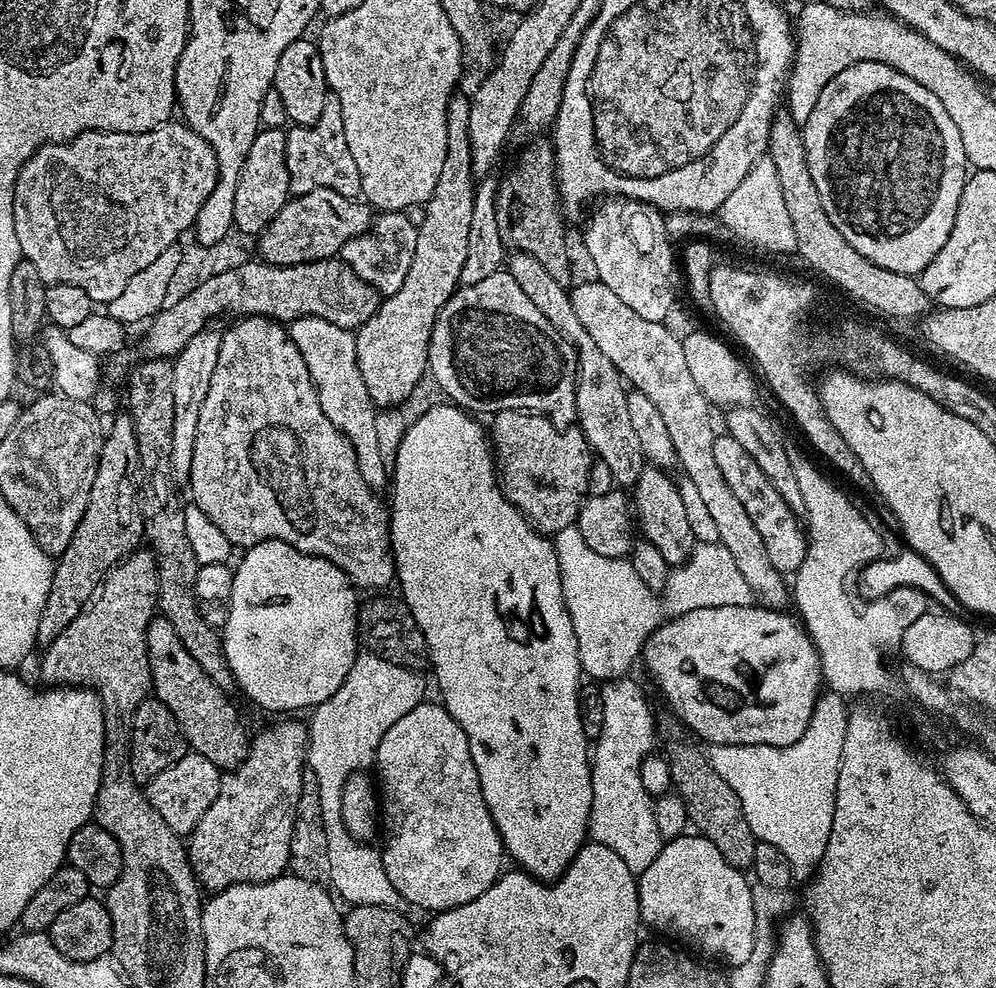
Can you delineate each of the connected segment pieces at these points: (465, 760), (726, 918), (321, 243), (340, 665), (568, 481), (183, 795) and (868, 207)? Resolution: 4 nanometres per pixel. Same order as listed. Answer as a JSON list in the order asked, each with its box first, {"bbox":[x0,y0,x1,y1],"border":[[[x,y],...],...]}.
[{"bbox":[374,702,506,914],"border":[[[421,702],[418,706],[414,706],[414,710],[410,710],[410,714],[398,718],[398,722],[394,722],[394,726],[390,726],[390,730],[386,730],[386,734],[382,734],[382,742],[378,742],[376,751],[374,776],[378,781],[378,796],[382,801],[382,840],[384,836],[382,855],[386,878],[390,878],[394,890],[398,890],[398,894],[402,894],[405,905],[412,907],[413,904],[416,908],[425,908],[428,914],[435,914],[450,910],[454,906],[466,906],[466,902],[474,902],[474,898],[478,898],[478,894],[485,892],[495,880],[500,879],[502,869],[505,867],[503,864],[504,860],[506,861],[506,853],[504,839],[500,837],[494,826],[494,818],[486,806],[486,798],[482,798],[482,782],[478,778],[478,770],[474,770],[474,758],[470,758],[470,742],[462,730],[462,726],[458,726],[458,722],[454,722],[452,715],[444,709],[443,703],[428,703]]]},{"bbox":[638,834,756,966],"border":[[[685,834],[667,841],[660,848],[658,858],[654,858],[654,862],[650,862],[650,866],[646,866],[646,870],[638,876],[641,921],[668,936],[677,936],[681,945],[697,948],[701,957],[713,956],[727,966],[746,962],[744,956],[750,958],[748,948],[754,950],[756,941],[756,915],[754,906],[748,908],[748,897],[752,892],[744,892],[744,885],[750,882],[749,877],[743,871],[736,876],[741,869],[732,872],[733,868],[722,854],[718,854],[718,846],[702,835]]]},{"bbox":[259,188,374,266],"border":[[[319,188],[310,190],[310,194],[292,196],[282,210],[278,210],[278,218],[266,226],[266,230],[260,233],[259,259],[266,264],[277,264],[278,266],[290,266],[291,264],[314,264],[317,260],[333,259],[350,242],[352,238],[358,238],[362,233],[368,231],[374,219],[374,209],[371,204],[360,198],[343,196],[334,190]]]},{"bbox":[222,540,358,714],"border":[[[267,540],[261,544],[254,544],[243,553],[240,565],[235,565],[232,574],[232,593],[230,594],[230,614],[222,629],[222,639],[224,641],[224,653],[226,662],[236,679],[237,689],[245,692],[254,703],[260,708],[265,708],[268,712],[280,712],[276,714],[296,714],[299,708],[314,710],[326,698],[330,698],[346,682],[346,674],[350,674],[350,666],[354,666],[358,655],[358,600],[356,604],[357,589],[354,587],[348,575],[341,568],[334,566],[329,560],[323,560],[317,556],[308,556],[304,552],[298,551],[294,546],[290,546],[281,540]]]},{"bbox":[490,410,594,534],"border":[[[527,410],[498,412],[493,420],[496,421],[492,428],[490,424],[490,443],[494,449],[498,479],[504,489],[505,498],[541,534],[555,534],[563,528],[573,527],[579,521],[580,508],[589,495],[588,479],[592,476],[592,460],[594,464],[594,453],[584,433],[576,426],[559,428],[547,416]]]},{"bbox":[146,751,222,838],"border":[[[188,751],[185,756],[178,758],[174,766],[166,766],[157,776],[148,781],[146,785],[146,795],[150,806],[174,830],[177,836],[184,838],[192,833],[194,826],[210,810],[210,802],[218,798],[220,781],[222,779],[221,769],[210,762],[210,758],[202,758],[202,754],[194,751]]]},{"bbox":[802,62,970,277],"border":[[[858,62],[842,70],[842,74],[830,78],[830,82],[826,82],[822,94],[818,94],[818,102],[814,102],[814,110],[810,110],[810,118],[802,125],[802,131],[806,146],[806,162],[810,166],[810,175],[814,177],[814,186],[818,186],[822,206],[826,206],[830,222],[838,226],[842,238],[846,238],[846,242],[850,242],[850,246],[854,246],[858,254],[870,258],[870,262],[886,270],[894,270],[898,274],[919,277],[924,268],[930,266],[934,254],[938,254],[938,250],[946,246],[946,238],[950,238],[950,230],[954,230],[954,218],[958,214],[958,202],[962,198],[964,183],[970,175],[968,155],[962,146],[962,138],[958,135],[958,126],[954,126],[950,114],[946,114],[946,106],[942,106],[942,102],[938,102],[938,98],[934,98],[934,94],[930,94],[926,86],[918,86],[914,78],[906,78],[906,74],[885,64]]]}]

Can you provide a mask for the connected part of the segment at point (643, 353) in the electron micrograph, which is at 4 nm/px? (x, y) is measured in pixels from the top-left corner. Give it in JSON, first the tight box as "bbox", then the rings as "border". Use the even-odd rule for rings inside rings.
{"bbox":[571,282,790,610],"border":[[[593,282],[593,284],[577,283],[571,289],[572,305],[578,314],[582,326],[586,326],[586,334],[594,338],[598,350],[614,362],[621,376],[635,391],[646,394],[662,418],[666,421],[666,430],[670,430],[671,441],[674,442],[677,463],[684,470],[683,475],[698,490],[698,494],[707,506],[714,523],[718,525],[720,543],[730,550],[730,558],[738,565],[742,578],[750,586],[753,597],[763,607],[784,610],[790,604],[790,588],[784,585],[785,577],[770,562],[770,554],[766,552],[766,542],[762,542],[762,534],[758,534],[758,526],[750,522],[750,514],[746,514],[746,506],[738,502],[738,494],[730,490],[726,478],[722,478],[722,469],[714,459],[714,442],[718,429],[712,425],[713,405],[698,390],[698,382],[694,382],[690,374],[690,366],[686,366],[686,354],[681,337],[675,336],[667,327],[667,323],[658,320],[647,320],[642,314],[634,314],[610,286]]]}

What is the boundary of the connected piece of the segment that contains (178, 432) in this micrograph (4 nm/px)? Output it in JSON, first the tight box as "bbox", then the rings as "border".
{"bbox":[168,330,221,486],"border":[[[205,330],[196,334],[171,361],[174,378],[174,435],[170,438],[168,474],[176,486],[187,485],[190,478],[190,468],[194,462],[194,438],[198,434],[198,414],[202,410],[202,402],[206,402],[206,393],[210,391],[214,366],[218,366],[221,333],[212,331]]]}

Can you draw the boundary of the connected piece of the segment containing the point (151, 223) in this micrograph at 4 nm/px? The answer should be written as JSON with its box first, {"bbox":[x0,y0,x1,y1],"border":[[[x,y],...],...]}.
{"bbox":[14,122,218,306],"border":[[[169,122],[160,124],[154,130],[149,132],[83,132],[81,136],[74,137],[73,140],[67,140],[65,144],[44,144],[38,151],[27,160],[20,168],[20,173],[16,179],[14,186],[14,230],[18,234],[18,242],[22,245],[22,254],[24,259],[28,260],[34,266],[34,270],[38,270],[38,278],[42,278],[42,282],[47,286],[50,284],[65,284],[66,286],[79,286],[82,290],[86,290],[86,294],[90,294],[93,305],[106,306],[112,299],[116,299],[130,284],[131,278],[138,274],[139,271],[144,270],[150,266],[161,255],[165,253],[166,249],[177,243],[180,235],[184,231],[191,229],[195,225],[198,218],[198,212],[202,210],[202,204],[210,198],[210,194],[214,194],[214,186],[218,182],[218,158],[214,158],[214,150],[210,150],[210,146],[206,142],[206,138],[202,138],[195,132],[194,129],[189,128],[183,122]]]}

